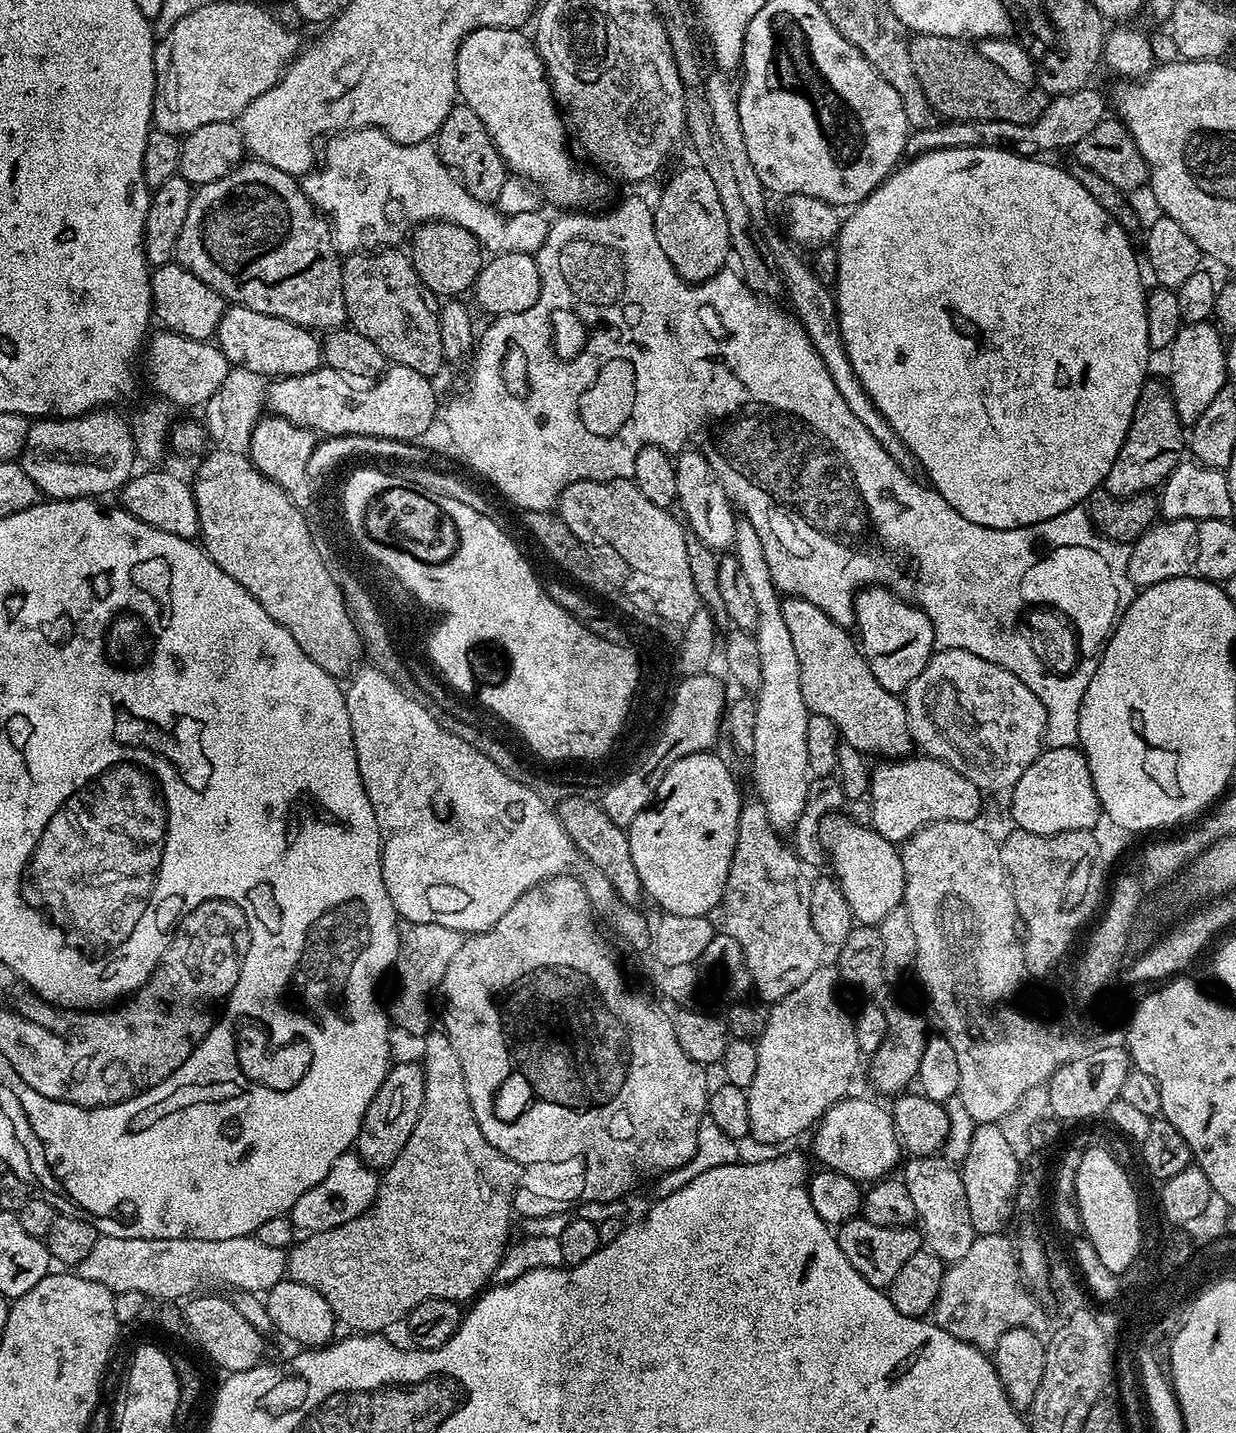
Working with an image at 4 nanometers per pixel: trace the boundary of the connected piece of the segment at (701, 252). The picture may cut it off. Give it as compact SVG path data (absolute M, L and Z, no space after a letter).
M701 166L684 168L669 182L660 201L652 208L652 225L662 254L670 258L670 266L674 266L688 284L701 284L718 275L727 265L724 263L728 258L730 260L730 230L727 229L718 186Z

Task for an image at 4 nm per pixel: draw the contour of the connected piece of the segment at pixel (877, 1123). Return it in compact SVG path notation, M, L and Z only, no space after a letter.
M845 1098L824 1111L815 1125L812 1148L825 1169L841 1172L857 1182L883 1180L901 1163L902 1145L891 1111L872 1100Z

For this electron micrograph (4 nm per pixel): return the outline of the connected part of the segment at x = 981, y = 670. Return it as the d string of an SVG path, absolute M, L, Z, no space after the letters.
M957 648L937 651L930 658L926 670L922 670L922 674L910 682L902 699L913 745L923 755L946 762L958 770L958 774L970 778L970 782L974 782L981 790L988 791L989 788L992 792L1000 792L1003 788L1015 788L1018 778L1026 774L1026 770L1040 757L1045 747L1044 731L1048 719L1046 706L1038 702L1038 694L1034 694L1026 682L1014 678L1010 670L986 658L978 658L978 654Z

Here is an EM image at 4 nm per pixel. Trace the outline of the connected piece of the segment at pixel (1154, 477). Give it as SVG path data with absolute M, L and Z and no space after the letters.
M1149 378L1142 386L1126 442L1122 442L1122 450L1118 450L1118 458L1114 458L1114 466L1110 466L1110 474L1106 474L1102 486L1115 496L1151 493L1159 489L1177 464L1181 463L1183 456L1180 455L1183 452L1186 452L1186 428L1180 423L1172 389L1165 381L1163 384L1160 380Z

